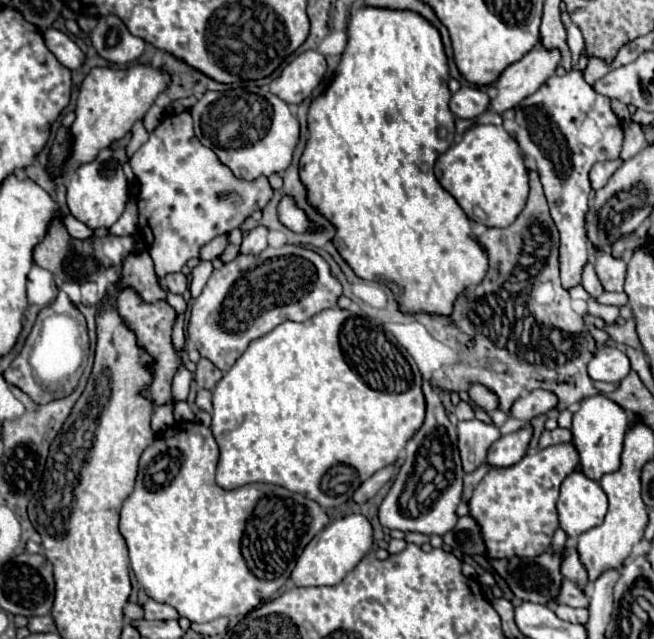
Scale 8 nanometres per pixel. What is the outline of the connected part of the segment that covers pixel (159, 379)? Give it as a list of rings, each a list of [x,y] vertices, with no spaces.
[[[135,291],[131,293],[121,293],[119,299],[117,299],[117,309],[119,309],[119,315],[125,319],[125,323],[135,331],[137,335],[137,343],[141,347],[145,347],[151,357],[153,357],[153,383],[149,387],[149,397],[153,399],[155,405],[163,405],[167,401],[171,401],[171,379],[181,363],[181,357],[175,353],[173,349],[173,343],[171,343],[171,327],[173,327],[173,321],[175,321],[175,311],[169,303],[165,301],[157,301],[157,303],[143,303]]]

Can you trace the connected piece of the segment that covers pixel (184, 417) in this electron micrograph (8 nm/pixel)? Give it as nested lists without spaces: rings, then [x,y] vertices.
[[[175,403],[175,419],[177,421],[193,421],[195,413],[187,403]]]

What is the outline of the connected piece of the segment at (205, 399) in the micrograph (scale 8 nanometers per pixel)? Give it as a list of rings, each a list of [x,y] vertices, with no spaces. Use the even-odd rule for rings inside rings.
[[[201,389],[201,391],[197,393],[197,401],[195,401],[195,405],[197,405],[201,411],[211,413],[211,409],[213,409],[213,403],[211,403],[211,391]]]

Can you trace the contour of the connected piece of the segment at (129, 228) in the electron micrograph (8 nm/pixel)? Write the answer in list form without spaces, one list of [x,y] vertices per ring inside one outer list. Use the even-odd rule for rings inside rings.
[[[133,199],[127,201],[123,215],[117,219],[115,225],[109,227],[109,235],[131,235],[137,229],[137,203]]]

